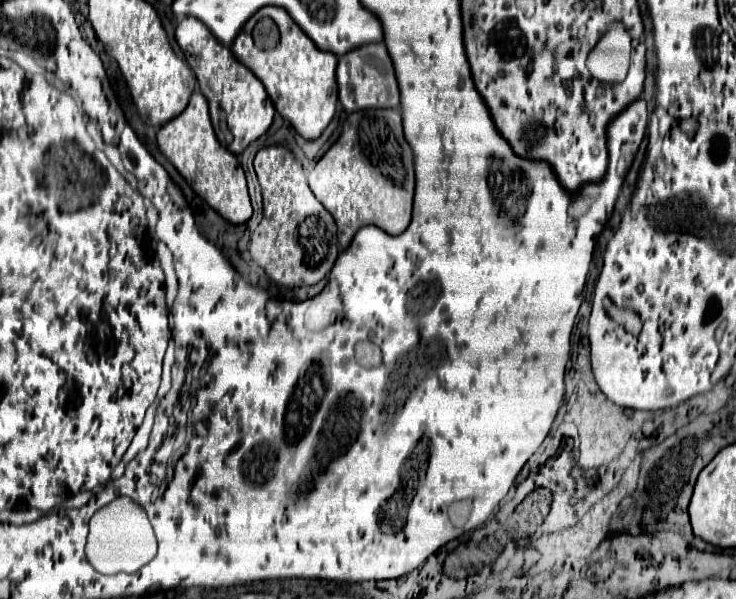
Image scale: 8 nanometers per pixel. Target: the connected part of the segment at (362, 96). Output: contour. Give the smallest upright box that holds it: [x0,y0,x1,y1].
[338,43,400,113]

